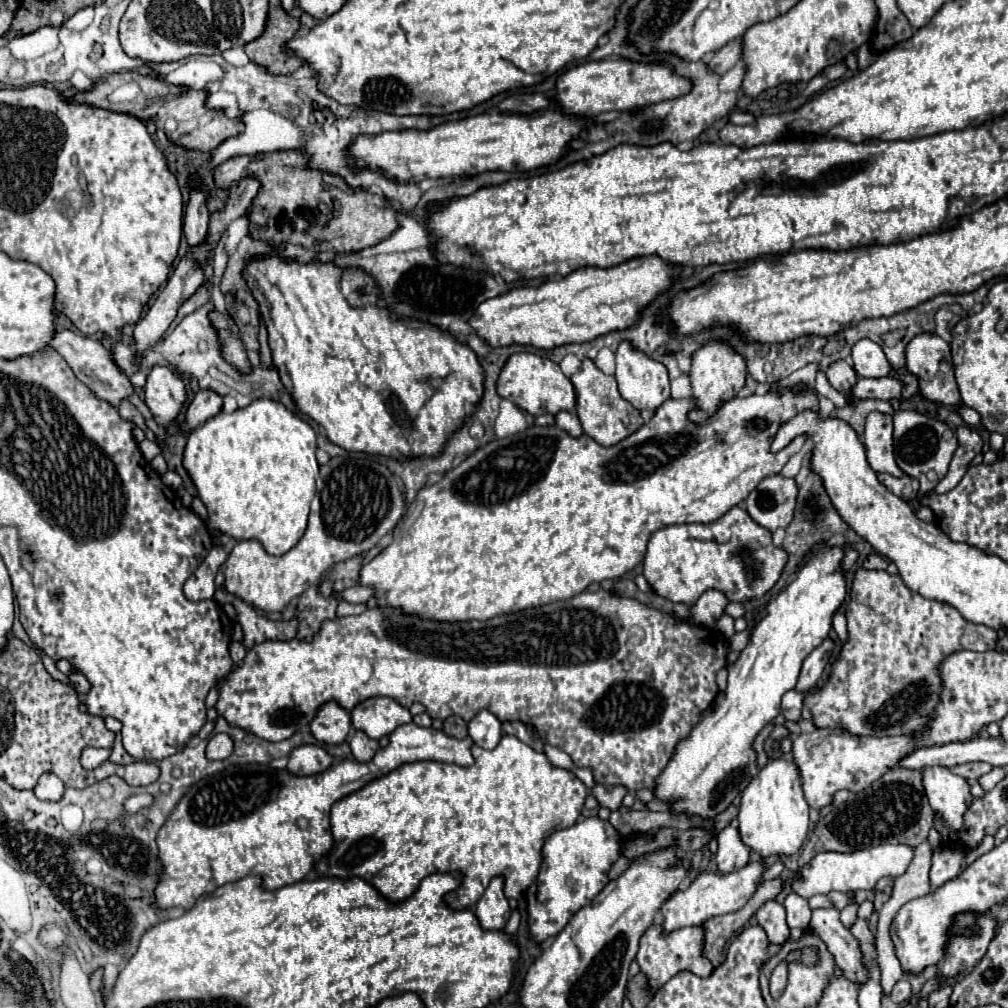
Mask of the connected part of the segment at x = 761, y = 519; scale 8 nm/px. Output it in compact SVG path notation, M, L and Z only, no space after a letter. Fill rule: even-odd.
M781 474L769 476L747 496L747 512L757 524L771 532L787 528L795 514L797 492L799 488L793 478L785 478Z

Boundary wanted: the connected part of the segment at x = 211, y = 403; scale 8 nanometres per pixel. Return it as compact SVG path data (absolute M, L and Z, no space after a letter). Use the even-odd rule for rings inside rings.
M199 390L197 396L189 402L183 430L197 428L197 424L219 414L221 408L223 408L223 396L221 394L217 394L213 390Z

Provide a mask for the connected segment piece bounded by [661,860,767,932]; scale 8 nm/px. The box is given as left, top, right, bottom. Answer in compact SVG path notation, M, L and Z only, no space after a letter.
M757 860L757 862L749 862L745 868L741 868L737 872L729 872L729 874L721 874L721 872L699 874L687 890L675 892L661 906L663 930L671 932L677 928L685 928L685 926L697 926L697 924L703 924L705 920L709 920L713 916L721 916L721 914L741 910L747 904L747 900L755 894L755 890L759 888L765 870L767 870L767 866L763 864L763 860Z

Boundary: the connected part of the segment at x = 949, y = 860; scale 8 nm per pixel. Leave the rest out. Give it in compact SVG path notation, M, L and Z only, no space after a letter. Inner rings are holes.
M939 846L933 850L933 868L931 868L931 886L939 888L945 882L953 880L959 870L961 870L961 862L963 862L963 850L959 848L947 848L947 846Z

